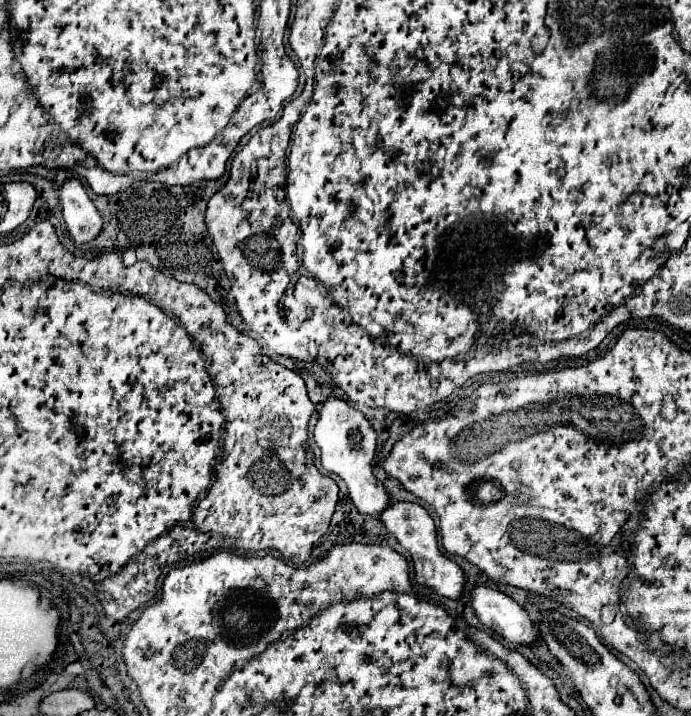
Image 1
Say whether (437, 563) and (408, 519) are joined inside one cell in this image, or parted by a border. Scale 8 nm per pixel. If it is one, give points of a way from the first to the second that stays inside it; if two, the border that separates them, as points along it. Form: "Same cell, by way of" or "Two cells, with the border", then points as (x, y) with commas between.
Same cell, by way of (432, 553)

